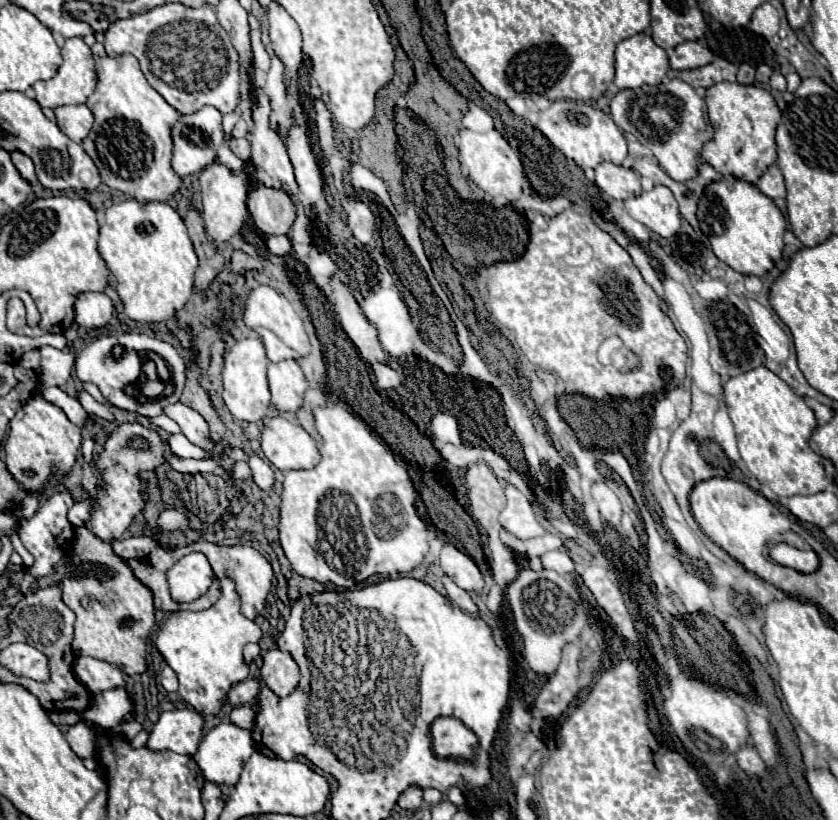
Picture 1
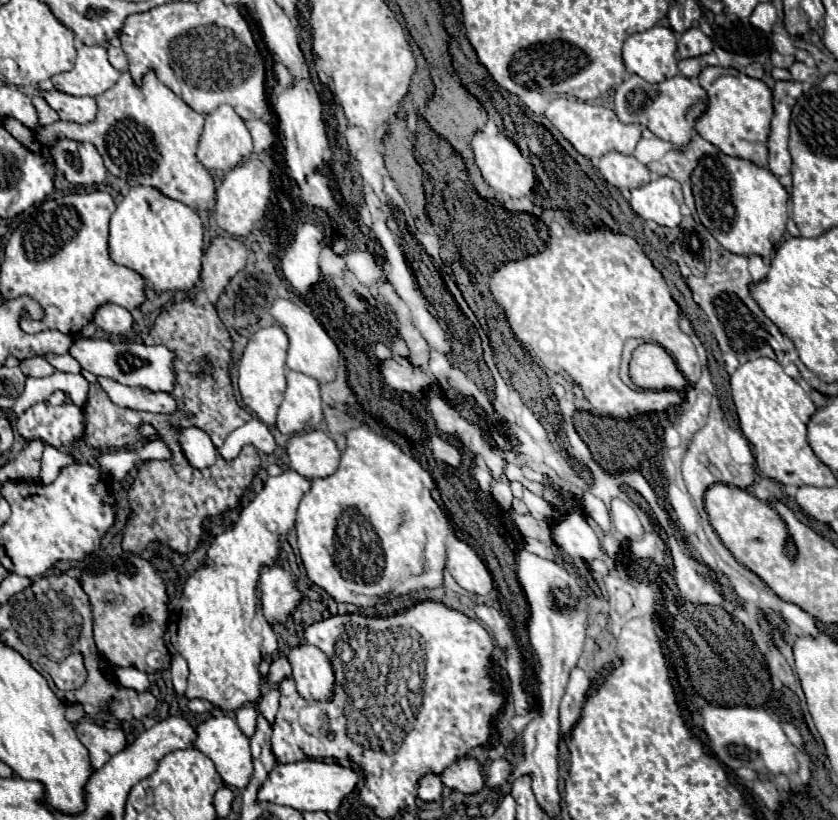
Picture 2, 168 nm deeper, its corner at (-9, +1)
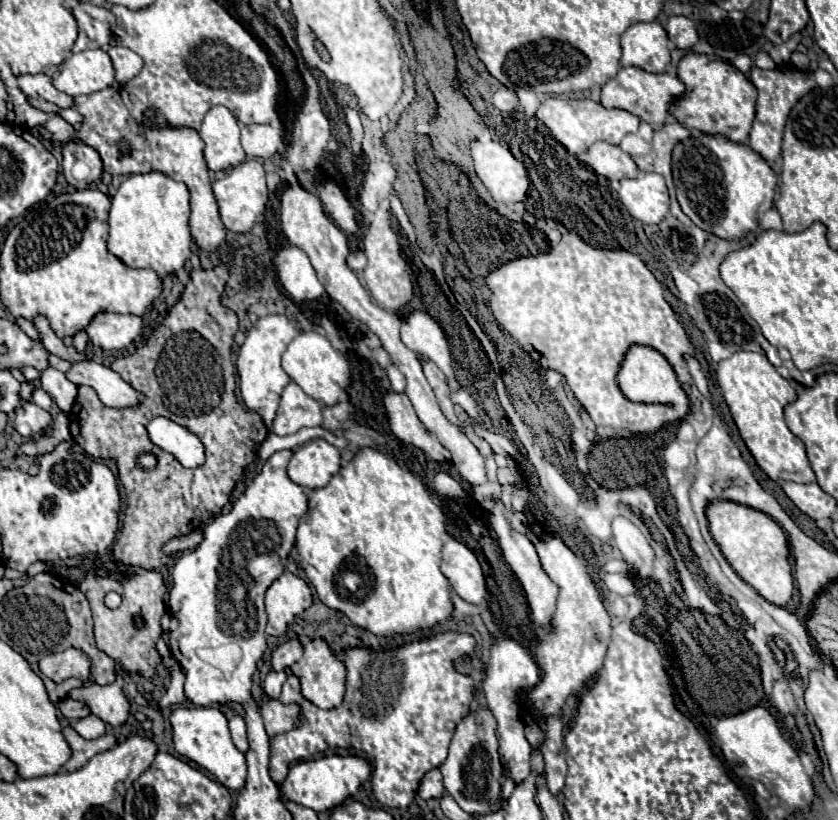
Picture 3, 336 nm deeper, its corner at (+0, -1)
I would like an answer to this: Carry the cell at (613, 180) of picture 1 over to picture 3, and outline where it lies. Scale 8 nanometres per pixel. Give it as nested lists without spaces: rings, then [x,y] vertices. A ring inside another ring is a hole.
[[[603,141],[593,143],[589,151],[581,157],[581,161],[593,167],[597,175],[607,177],[609,181],[621,181],[625,177],[635,179],[639,175],[635,161],[625,151],[621,151],[621,147]]]

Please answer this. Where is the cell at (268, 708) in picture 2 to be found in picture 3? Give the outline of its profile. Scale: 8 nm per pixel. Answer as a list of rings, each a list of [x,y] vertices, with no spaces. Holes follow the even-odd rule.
[[[269,671],[267,679],[265,679],[265,683],[263,683],[265,693],[267,693],[271,699],[279,699],[283,681],[285,681],[285,673],[275,673],[275,671]]]

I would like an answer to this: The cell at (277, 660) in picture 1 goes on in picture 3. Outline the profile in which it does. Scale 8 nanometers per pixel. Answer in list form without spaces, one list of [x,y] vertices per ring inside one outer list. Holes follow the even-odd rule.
[[[325,641],[303,645],[303,657],[291,667],[301,681],[301,695],[321,709],[333,709],[343,701],[345,665],[335,659]]]

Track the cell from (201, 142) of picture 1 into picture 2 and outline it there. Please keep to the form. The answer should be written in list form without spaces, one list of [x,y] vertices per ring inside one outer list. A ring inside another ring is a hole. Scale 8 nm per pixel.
[[[220,105],[214,113],[206,115],[204,133],[200,137],[196,155],[202,161],[202,165],[206,165],[206,169],[210,169],[210,171],[212,169],[228,171],[252,155],[252,137],[248,133],[242,117],[230,105]]]

